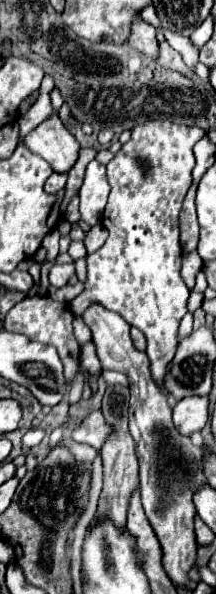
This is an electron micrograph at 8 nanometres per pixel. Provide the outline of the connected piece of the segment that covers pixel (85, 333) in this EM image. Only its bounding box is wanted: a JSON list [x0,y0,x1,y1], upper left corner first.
[73,317,91,345]

